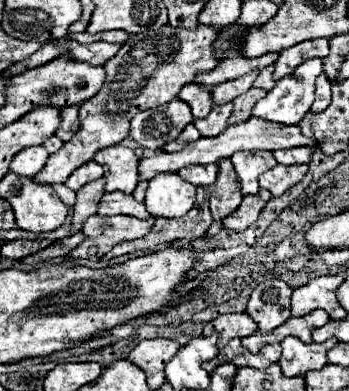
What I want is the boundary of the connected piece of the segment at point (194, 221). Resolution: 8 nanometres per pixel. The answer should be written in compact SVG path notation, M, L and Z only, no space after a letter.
M203 202L199 208L191 208L185 216L181 218L155 218L155 224L151 226L151 232L145 238L137 240L127 240L119 242L109 254L105 254L101 260L111 260L115 256L135 252L135 250L149 250L159 244L169 244L173 240L183 240L183 238L203 238L207 228L211 226L211 212L207 204Z

